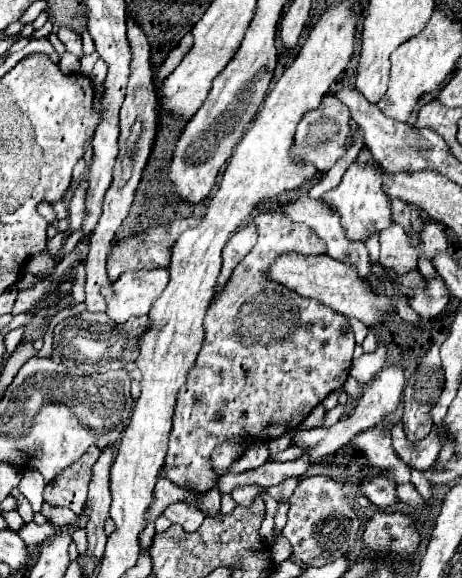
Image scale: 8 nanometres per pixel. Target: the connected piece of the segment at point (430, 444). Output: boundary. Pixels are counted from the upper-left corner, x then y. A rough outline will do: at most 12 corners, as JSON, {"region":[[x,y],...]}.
{"region":[[401,422],[391,432],[395,452],[410,468],[428,470],[440,452],[434,428],[407,439]]}

